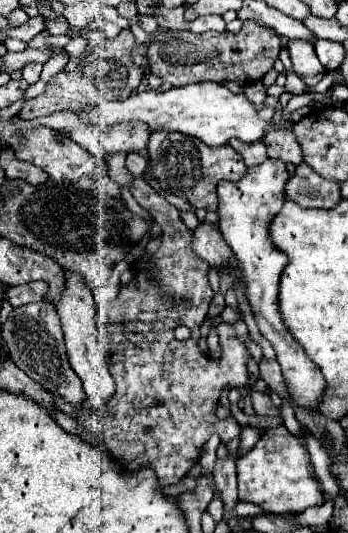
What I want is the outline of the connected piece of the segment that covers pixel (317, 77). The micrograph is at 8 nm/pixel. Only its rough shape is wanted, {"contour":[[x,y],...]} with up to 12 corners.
{"contour":[[290,40],[294,72],[306,86],[326,74],[312,42]]}

